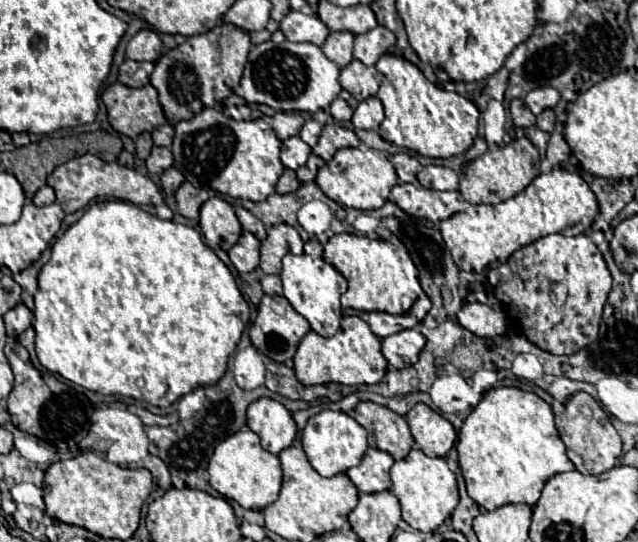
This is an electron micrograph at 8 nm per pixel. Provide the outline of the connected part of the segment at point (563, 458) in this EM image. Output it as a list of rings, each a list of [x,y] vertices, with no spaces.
[[[493,388],[483,396],[465,418],[457,452],[467,492],[485,510],[515,502],[535,506],[549,478],[575,470],[555,428],[551,406],[537,394],[519,388]]]

